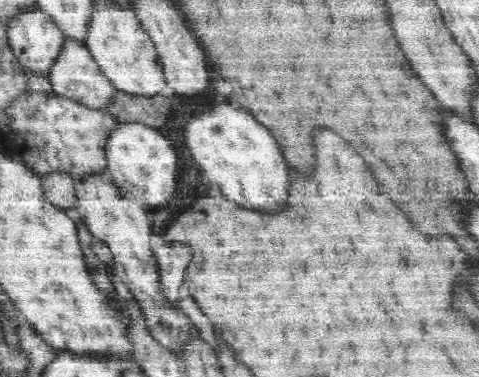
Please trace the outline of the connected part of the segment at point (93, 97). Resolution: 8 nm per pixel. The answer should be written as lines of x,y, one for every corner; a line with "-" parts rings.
67,39
63,52
48,78
54,87
55,94
75,100
81,105
91,109
105,110
115,100
116,93
120,92
114,83
104,76
103,70
98,66
89,48
82,42

